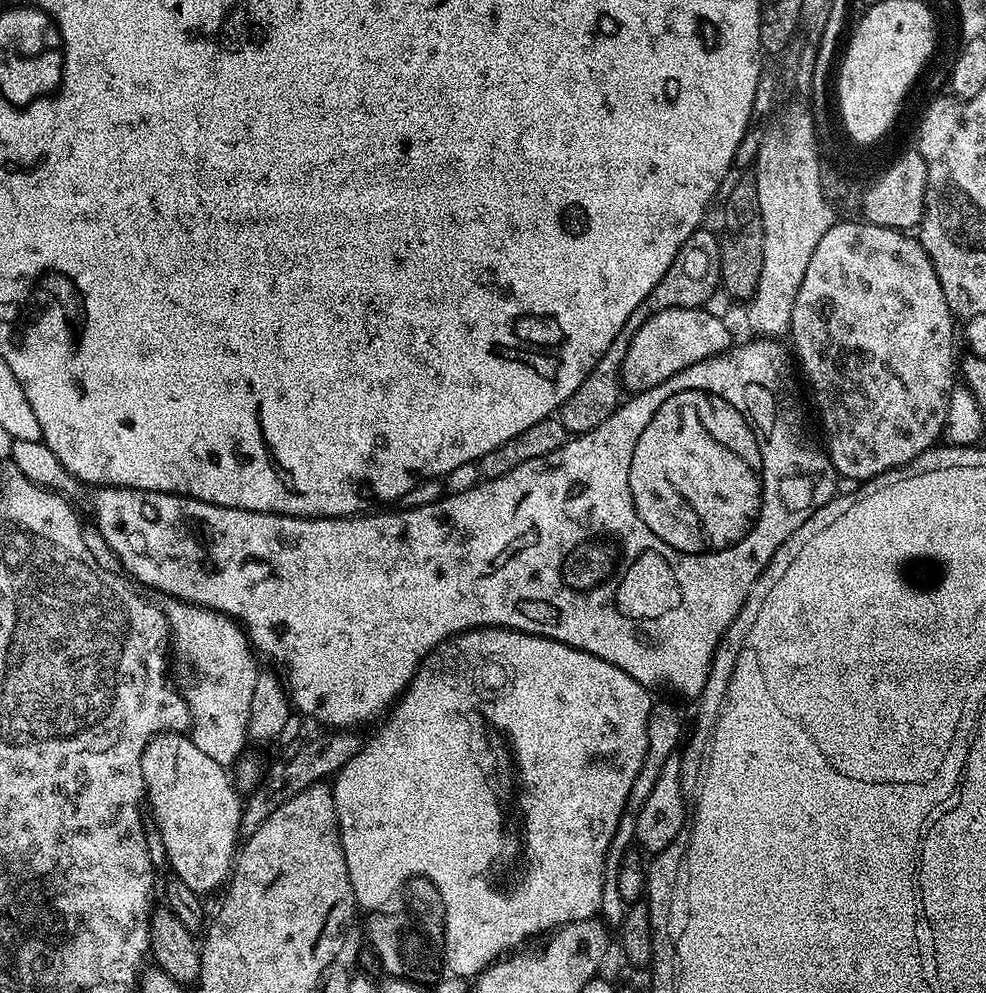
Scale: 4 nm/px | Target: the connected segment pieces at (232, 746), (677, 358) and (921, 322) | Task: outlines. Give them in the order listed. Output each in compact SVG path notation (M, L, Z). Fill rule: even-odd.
M169 599L162 611L168 617L168 626L173 633L180 635L180 648L192 663L192 685L186 691L190 710L190 738L206 758L225 766L235 765L245 755L244 744L249 743L248 719L250 718L250 698L254 694L254 682L258 675L257 657L250 647L248 637L241 625L231 616L200 608L197 604L186 604L182 600Z
M704 306L667 308L647 317L643 326L635 329L632 341L628 344L620 371L621 385L632 394L645 392L674 378L674 374L708 360L711 356L720 356L733 347L731 330L714 313L707 312L708 310Z
M837 222L832 225L830 230L826 230L826 234L822 234L822 242L818 242L818 246L814 246L814 254L810 254L810 266L806 266L806 275L802 278L802 286L798 286L798 298L794 298L794 314L792 315L792 327L790 329L791 351L794 353L794 360L800 363L800 368L804 371L804 376L808 379L808 388L812 391L812 400L816 403L816 408L820 411L820 424L824 427L824 440L826 451L830 462L836 468L837 477L848 480L856 480L852 482L863 482L865 480L873 480L876 476L881 476L884 472L889 472L895 468L900 468L903 464L909 464L914 458L918 458L923 452L927 452L933 447L944 435L944 424L947 422L947 410L950 406L950 398L952 388L958 384L958 356L956 360L956 336L958 340L958 328L954 323L954 317L950 306L946 302L946 294L942 294L942 282L938 282L938 274L934 270L934 266L930 262L930 258L926 254L926 250L920 245L919 239L915 235L909 234L907 231L899 228L883 228L877 224L869 224L867 222L859 222L860 224L843 224Z

